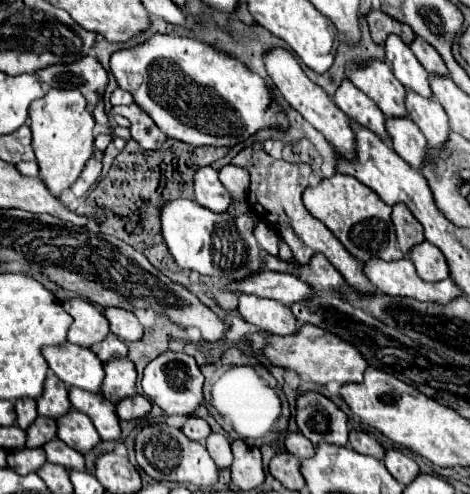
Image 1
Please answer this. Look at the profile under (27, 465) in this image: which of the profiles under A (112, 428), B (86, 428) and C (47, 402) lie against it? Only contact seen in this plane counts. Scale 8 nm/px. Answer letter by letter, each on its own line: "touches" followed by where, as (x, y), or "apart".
A: apart
B: apart
C: apart

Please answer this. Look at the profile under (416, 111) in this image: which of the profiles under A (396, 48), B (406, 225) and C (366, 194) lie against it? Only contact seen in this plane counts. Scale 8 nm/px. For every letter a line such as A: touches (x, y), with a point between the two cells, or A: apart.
A: touches (417, 93)
B: apart
C: apart

